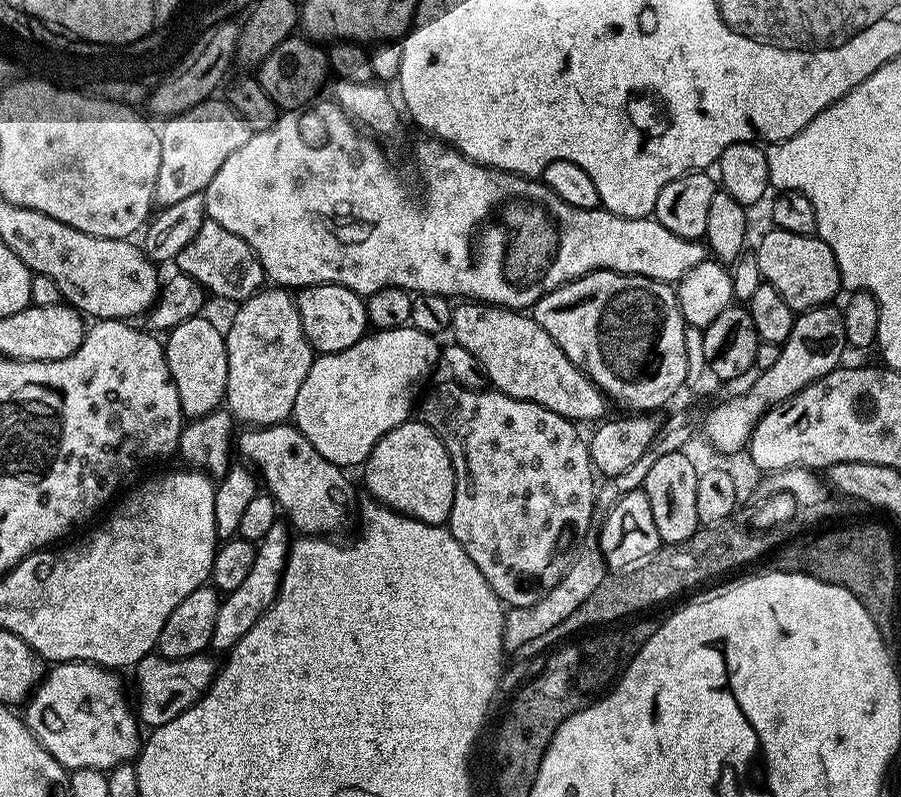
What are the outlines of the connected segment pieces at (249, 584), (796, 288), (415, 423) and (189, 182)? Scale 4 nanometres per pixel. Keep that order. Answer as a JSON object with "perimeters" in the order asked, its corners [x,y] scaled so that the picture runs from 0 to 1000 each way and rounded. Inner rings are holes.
{"perimeters":[[[[309,655],[304,660],[300,660],[295,675],[291,675],[284,683],[282,710],[277,710],[277,720],[273,720],[273,725],[265,733],[264,740],[252,744],[245,752],[233,809],[236,819],[252,821],[256,818],[261,808],[269,806],[269,801],[273,801],[277,785],[282,785],[282,780],[286,780],[286,775],[291,775],[294,765],[306,754],[306,747],[315,724],[315,713],[320,709],[320,689],[322,686],[320,668],[322,669],[322,662],[319,656]]],[[[862,285],[856,290],[845,299],[844,307],[837,312],[847,355],[859,359],[859,364],[868,369],[872,384],[877,384],[883,394],[895,391],[898,386],[922,383],[927,378],[923,375],[928,365],[933,365],[935,358],[930,329],[921,309],[917,309],[917,304],[905,294],[877,294]]],[[[465,524],[437,535],[411,565],[402,583],[404,607],[414,629],[474,657],[492,659],[504,635],[506,596],[495,560]]],[[[232,123],[220,133],[185,147],[176,157],[178,202],[175,228],[171,228],[170,257],[174,262],[193,258],[201,248],[211,248],[225,242],[226,235],[242,218],[242,208],[260,193],[260,188],[273,183],[281,164],[275,154],[262,142],[261,136],[248,124]]]]}

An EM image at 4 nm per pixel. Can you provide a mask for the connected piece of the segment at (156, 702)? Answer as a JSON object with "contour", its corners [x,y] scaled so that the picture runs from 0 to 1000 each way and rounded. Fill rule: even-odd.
{"contour":[[[176,821],[159,823],[149,836],[149,844],[151,843],[149,892],[154,907],[165,915],[179,913],[184,911],[184,906],[198,901],[198,896],[220,882],[231,870],[231,863],[240,852],[242,833],[234,826],[236,827],[231,821],[196,828]]]}

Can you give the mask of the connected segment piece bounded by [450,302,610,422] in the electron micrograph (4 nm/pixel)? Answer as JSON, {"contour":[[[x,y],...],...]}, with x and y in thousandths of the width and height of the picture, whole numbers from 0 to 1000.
{"contour":[[[536,379],[507,380],[502,389],[499,422],[531,449],[542,472],[542,482],[566,499],[606,509],[606,514],[615,514],[615,519],[624,519],[624,524],[636,529],[665,528],[677,511],[666,486],[645,462],[637,459],[637,454],[624,444],[619,429],[580,390]]]}

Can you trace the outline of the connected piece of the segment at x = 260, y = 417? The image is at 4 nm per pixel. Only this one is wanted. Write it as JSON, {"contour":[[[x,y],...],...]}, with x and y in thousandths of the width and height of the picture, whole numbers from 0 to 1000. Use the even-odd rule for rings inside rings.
{"contour":[[[293,359],[263,386],[249,424],[253,440],[251,511],[271,535],[314,532],[324,521],[331,489],[335,489],[349,450],[325,368],[310,359]]]}

